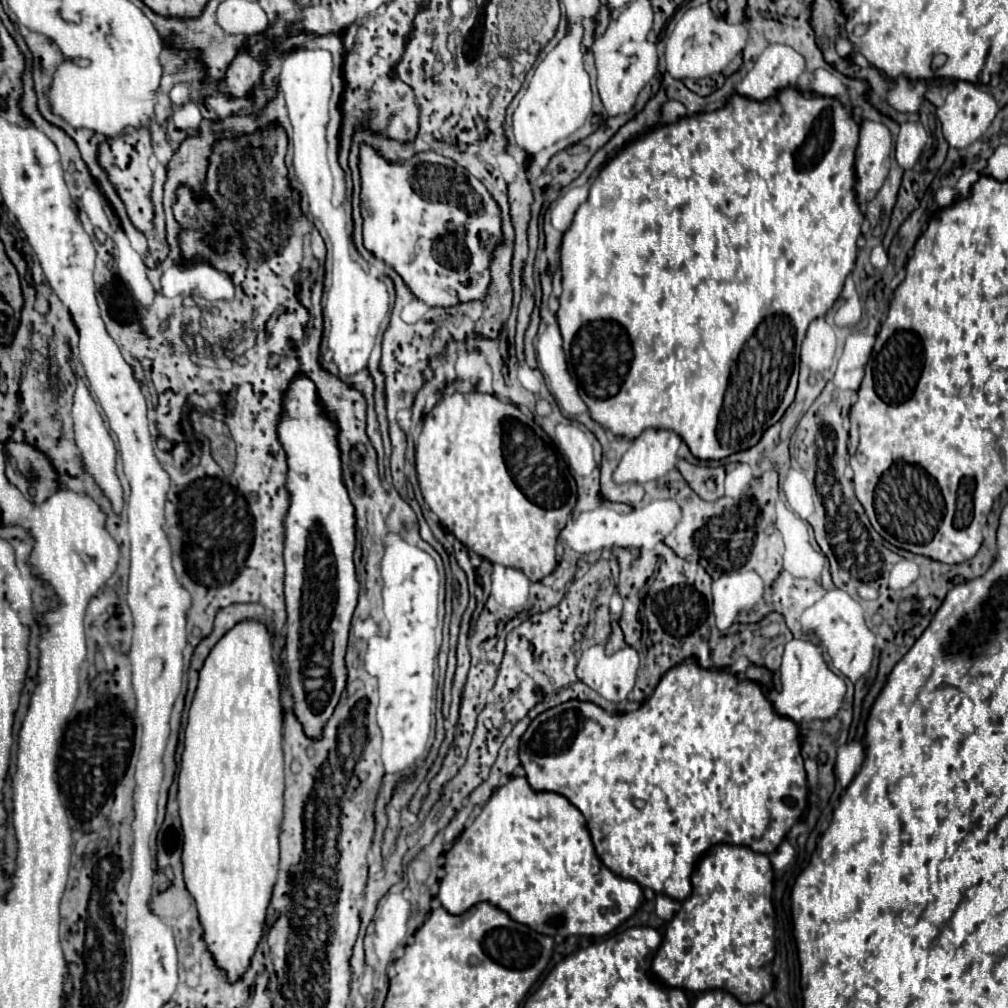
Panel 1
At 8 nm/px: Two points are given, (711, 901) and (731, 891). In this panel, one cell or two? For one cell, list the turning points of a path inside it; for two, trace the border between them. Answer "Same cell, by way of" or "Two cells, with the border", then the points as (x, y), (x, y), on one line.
Same cell, by way of (723, 902)

